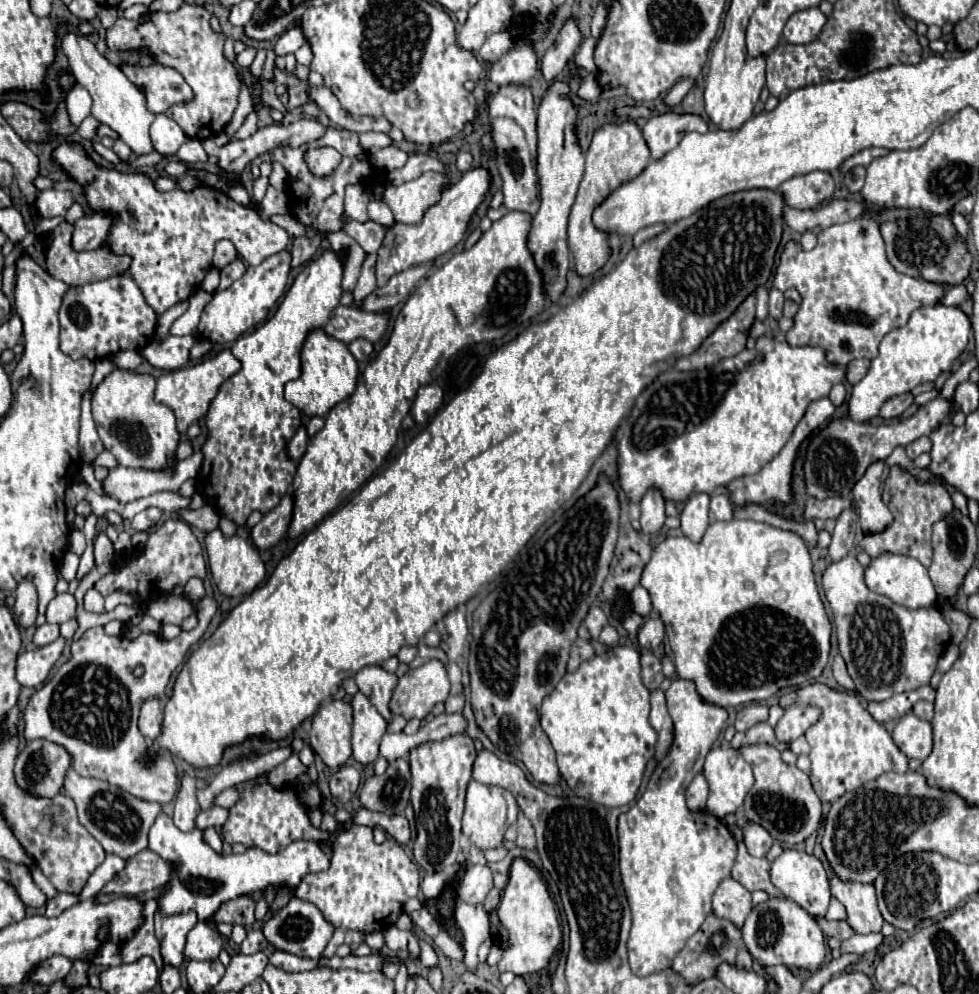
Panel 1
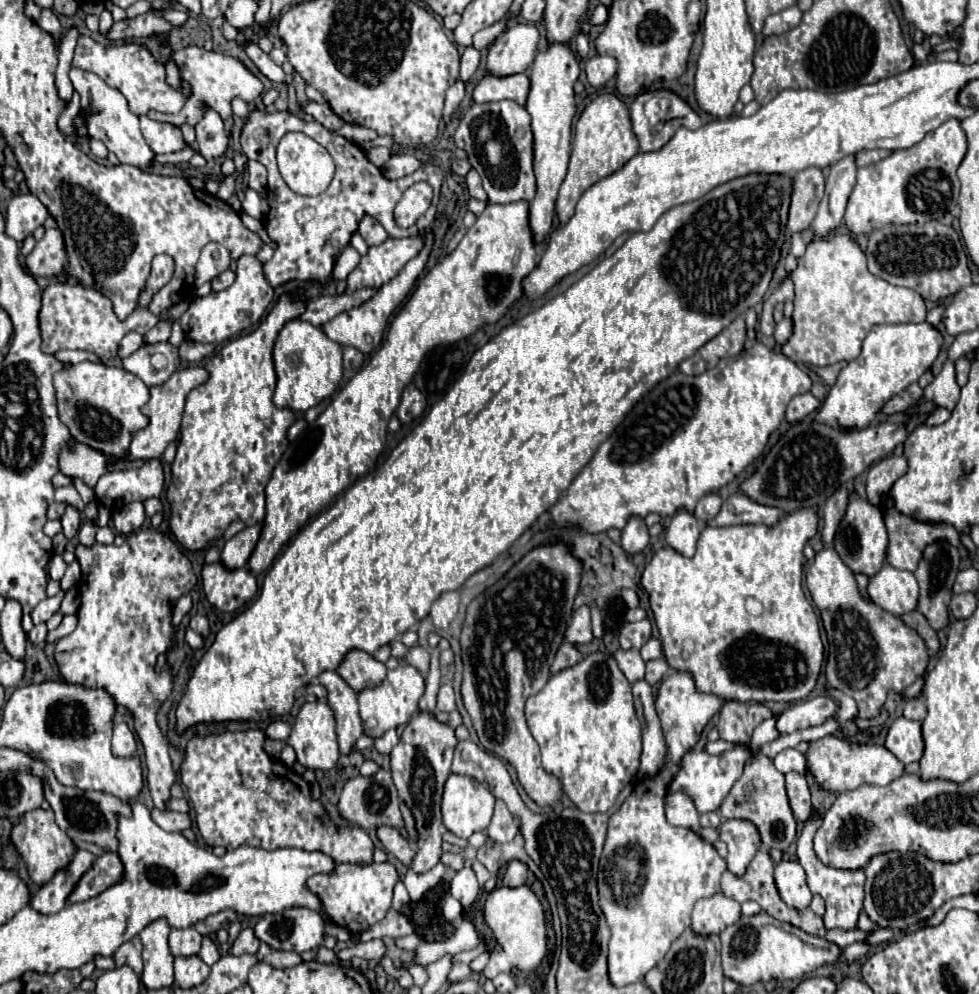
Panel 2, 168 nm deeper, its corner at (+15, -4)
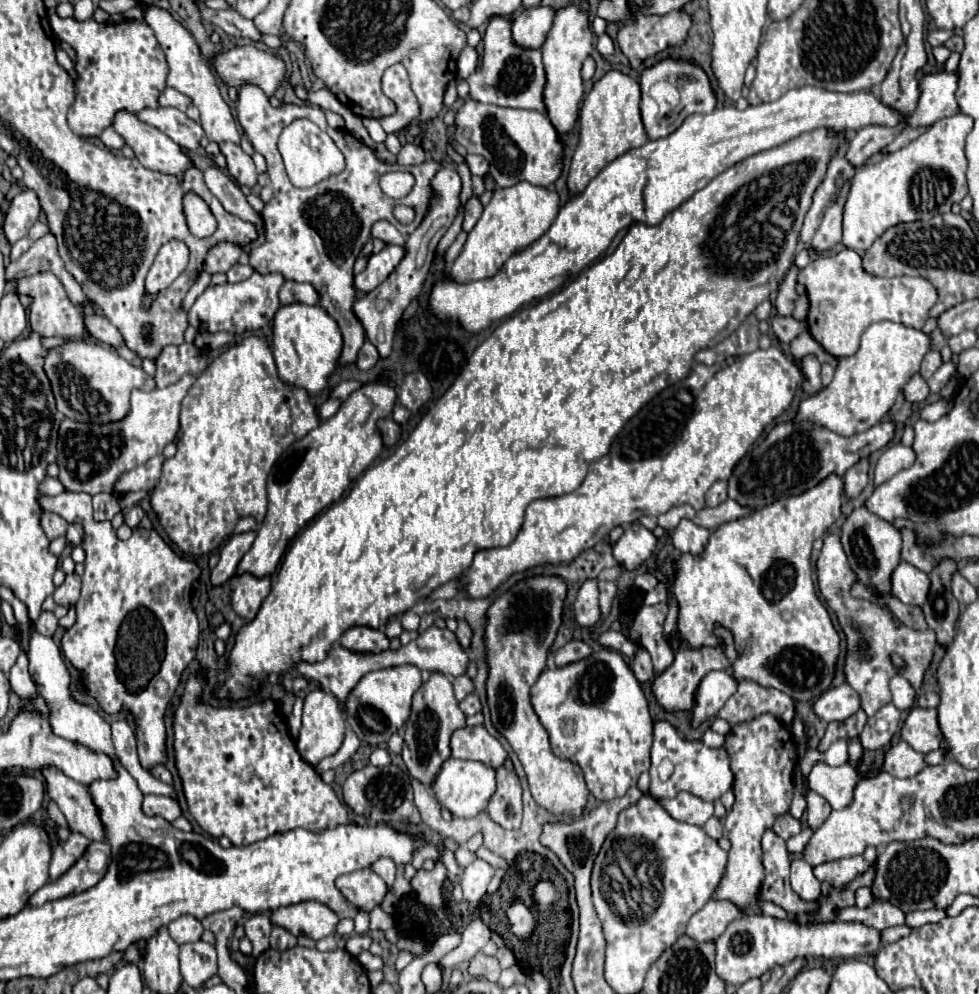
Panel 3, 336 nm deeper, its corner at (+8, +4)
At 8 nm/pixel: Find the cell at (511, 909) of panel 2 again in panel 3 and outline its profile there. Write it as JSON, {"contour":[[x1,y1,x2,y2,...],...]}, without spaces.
{"contour":[[514,902,508,908,508,920,510,920,512,932,518,938,528,938,532,934,532,930,534,930,534,922,536,922,532,912,522,902]]}

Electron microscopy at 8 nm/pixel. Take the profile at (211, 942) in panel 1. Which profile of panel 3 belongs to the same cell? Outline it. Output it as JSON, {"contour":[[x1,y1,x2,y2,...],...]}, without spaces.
{"contour":[[180,916,168,924,168,932,176,944,198,942,202,936,202,924,194,916]]}

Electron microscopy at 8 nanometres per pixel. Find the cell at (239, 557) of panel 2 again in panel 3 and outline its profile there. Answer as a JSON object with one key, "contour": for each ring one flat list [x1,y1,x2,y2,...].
{"contour":[[254,532,230,536,230,540,220,550,220,562,218,562,218,566,210,574,212,586,224,586,234,576,234,572,238,568,238,562,250,550,250,546,254,542,254,536,256,536]]}

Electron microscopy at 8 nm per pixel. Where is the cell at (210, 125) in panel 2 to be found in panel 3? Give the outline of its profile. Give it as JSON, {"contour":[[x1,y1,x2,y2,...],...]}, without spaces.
{"contour":[[144,6,144,22,154,30,164,54,166,54,166,60,168,60,168,66,170,66,170,74,168,74,168,86,176,88,178,92,186,94,188,98,192,98,194,106,200,110,200,124,206,132,206,138,210,142,216,142,222,150,222,154,226,156,226,162,228,162,228,174,236,180,236,184,240,186,248,186,252,188,256,184,256,168,254,168,254,162,252,158,240,148,240,134,238,134,238,128,236,128,236,122,234,122,234,116,228,108,228,104,222,100,220,96,220,90,216,86,216,78,208,66,208,62,204,60,204,56,200,54,200,48,196,44,196,38,192,36,192,32,188,28,184,28,178,20,172,18,170,12,158,8,158,6]]}

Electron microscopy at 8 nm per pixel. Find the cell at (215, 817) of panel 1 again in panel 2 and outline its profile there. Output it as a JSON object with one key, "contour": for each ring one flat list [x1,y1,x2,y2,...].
{"contour":[[153,810,151,812,153,820,167,832,183,832,187,828,191,828,191,818,189,814,181,814,181,812,173,812,173,810,167,810,167,812,161,812,161,810]]}

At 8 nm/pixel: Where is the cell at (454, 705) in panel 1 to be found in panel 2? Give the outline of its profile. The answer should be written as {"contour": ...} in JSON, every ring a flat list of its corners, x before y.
{"contour":[[449,684,439,688,437,710,441,710,441,712,453,712,455,710,455,696,453,696,453,688]]}

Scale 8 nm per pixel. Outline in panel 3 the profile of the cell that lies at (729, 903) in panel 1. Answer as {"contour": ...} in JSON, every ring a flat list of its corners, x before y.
{"contour":[[708,900,708,904,690,918,686,934,692,936,696,942,714,942,738,916,740,910,732,902]]}

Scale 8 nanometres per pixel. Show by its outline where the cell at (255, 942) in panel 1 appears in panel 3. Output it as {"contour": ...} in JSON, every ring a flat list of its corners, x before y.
{"contour":[[256,914,256,916,250,916,244,924,246,928,246,938,252,942,254,950,252,950,252,956,260,956,260,952,264,952,268,948,268,938,270,938,270,932,272,932,272,922,266,914]]}

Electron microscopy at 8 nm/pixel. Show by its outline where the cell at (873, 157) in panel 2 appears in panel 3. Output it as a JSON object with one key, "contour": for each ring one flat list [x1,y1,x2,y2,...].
{"contour":[[904,128,902,130,902,134,892,142,892,144,888,144,886,148,884,148,884,152,896,152,896,150,900,150,900,148,904,148,904,146,908,146,912,140,916,140,920,134,924,134,926,132,926,128]]}

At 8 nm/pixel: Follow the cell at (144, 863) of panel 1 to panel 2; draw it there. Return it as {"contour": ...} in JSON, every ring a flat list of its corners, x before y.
{"contour":[[107,852,107,854,99,856,97,862,93,864,93,868,79,880,79,884,73,890,73,894,69,896,69,900,83,902,93,896,99,896,113,884,121,882,121,876,123,876,121,858,117,856,117,852]]}

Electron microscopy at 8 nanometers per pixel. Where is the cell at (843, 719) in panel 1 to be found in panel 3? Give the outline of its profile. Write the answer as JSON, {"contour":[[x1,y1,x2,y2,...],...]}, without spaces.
{"contour":[[900,740,896,746,890,746,886,752,884,770,896,778,912,778,926,766,924,754,912,750,910,744]]}

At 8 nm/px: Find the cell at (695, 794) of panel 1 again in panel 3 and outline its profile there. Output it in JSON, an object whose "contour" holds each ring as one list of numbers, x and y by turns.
{"contour":[[680,792,676,798,660,800,664,810,678,822,704,826,704,822,714,814,714,804,700,800,690,792]]}

